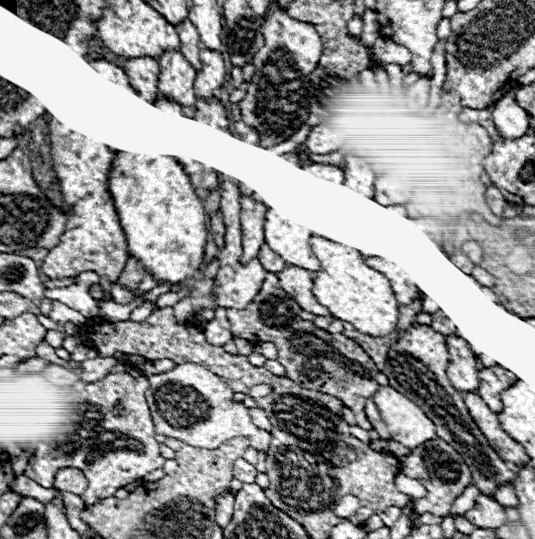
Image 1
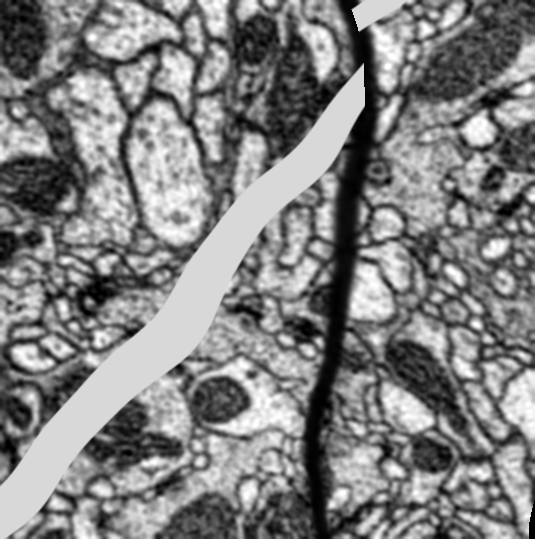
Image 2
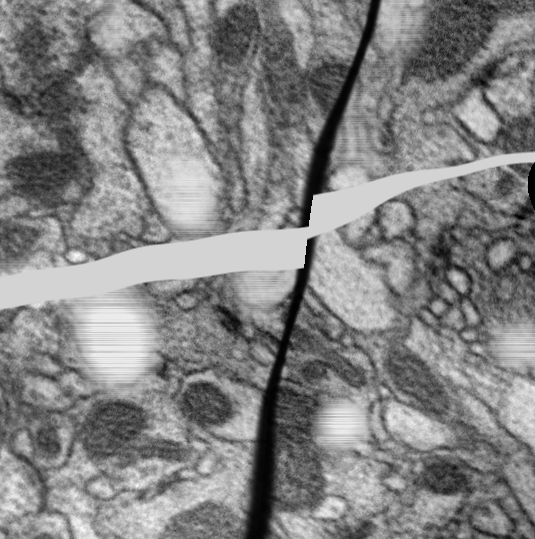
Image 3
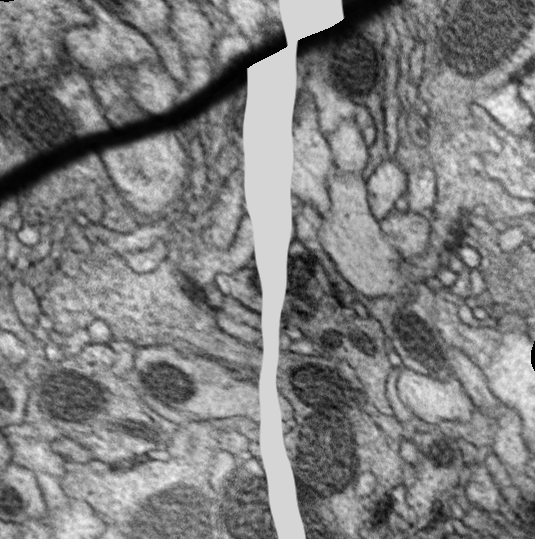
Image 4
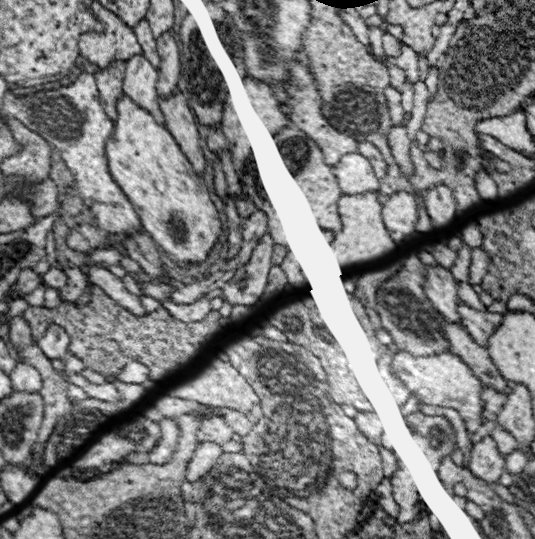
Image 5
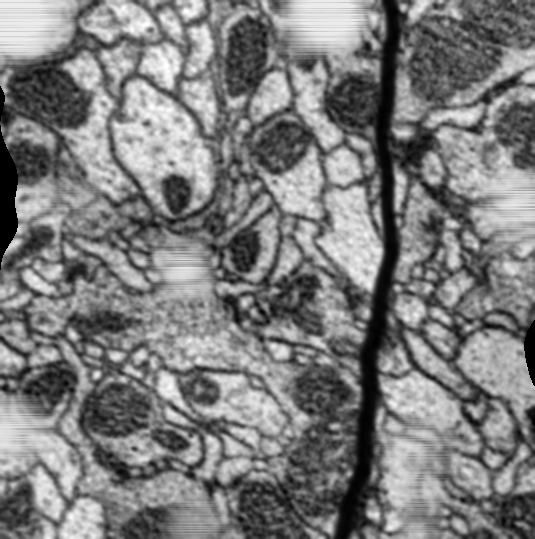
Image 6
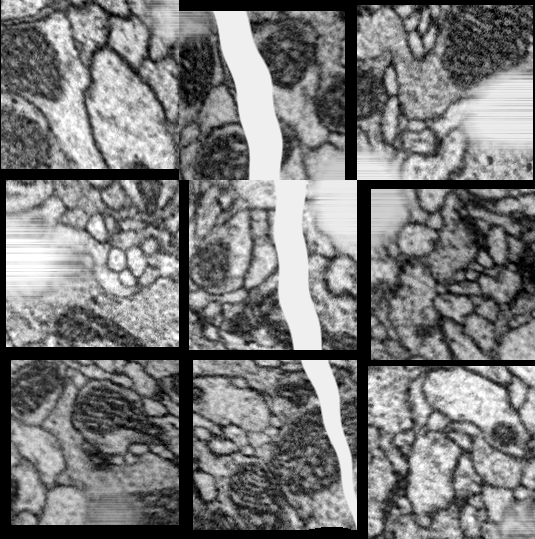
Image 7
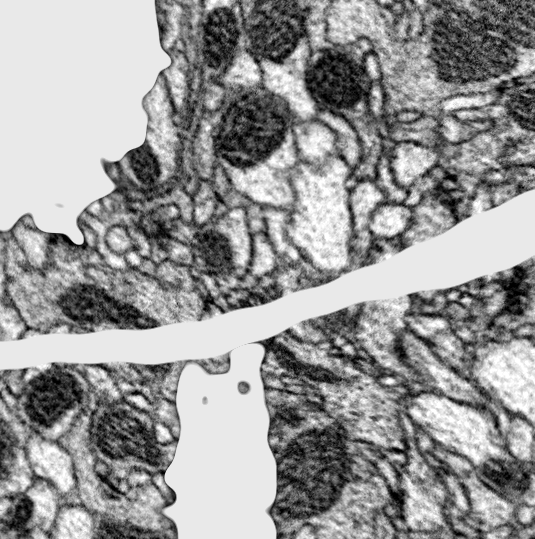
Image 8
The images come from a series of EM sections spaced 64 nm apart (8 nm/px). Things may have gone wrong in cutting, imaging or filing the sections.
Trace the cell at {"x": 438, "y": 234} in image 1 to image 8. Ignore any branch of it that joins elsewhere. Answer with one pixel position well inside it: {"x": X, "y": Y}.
{"x": 386, "y": 219}

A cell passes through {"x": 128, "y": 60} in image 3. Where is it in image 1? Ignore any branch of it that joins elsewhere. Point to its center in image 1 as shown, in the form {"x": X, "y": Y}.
{"x": 143, "y": 74}

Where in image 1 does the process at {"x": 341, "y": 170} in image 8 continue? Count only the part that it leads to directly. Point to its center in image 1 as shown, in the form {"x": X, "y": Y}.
{"x": 357, "y": 295}

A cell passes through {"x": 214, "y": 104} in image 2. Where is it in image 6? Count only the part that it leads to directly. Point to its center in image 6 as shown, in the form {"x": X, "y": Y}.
{"x": 199, "y": 95}

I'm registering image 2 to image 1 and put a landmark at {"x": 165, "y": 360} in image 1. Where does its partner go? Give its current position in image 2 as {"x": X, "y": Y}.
{"x": 214, "y": 354}

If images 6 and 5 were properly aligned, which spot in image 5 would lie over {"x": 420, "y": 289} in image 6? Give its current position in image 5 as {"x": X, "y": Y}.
{"x": 444, "y": 259}

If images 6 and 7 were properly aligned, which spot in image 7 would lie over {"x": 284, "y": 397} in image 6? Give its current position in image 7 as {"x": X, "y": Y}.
{"x": 267, "y": 395}

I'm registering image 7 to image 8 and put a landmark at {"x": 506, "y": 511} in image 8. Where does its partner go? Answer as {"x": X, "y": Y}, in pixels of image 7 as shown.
{"x": 509, "y": 472}

